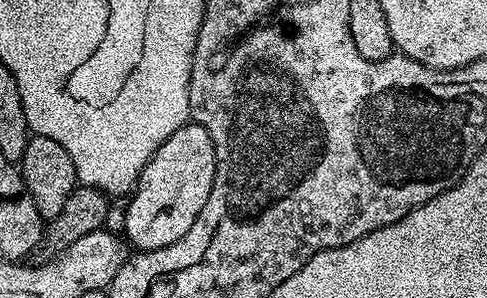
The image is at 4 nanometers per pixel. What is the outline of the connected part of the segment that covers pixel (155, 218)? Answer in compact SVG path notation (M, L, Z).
M188 121L160 145L139 174L138 183L126 200L127 216L123 219L126 242L139 251L156 251L173 245L173 241L181 241L193 229L193 221L197 221L201 209L205 209L214 176L213 137L201 124Z

